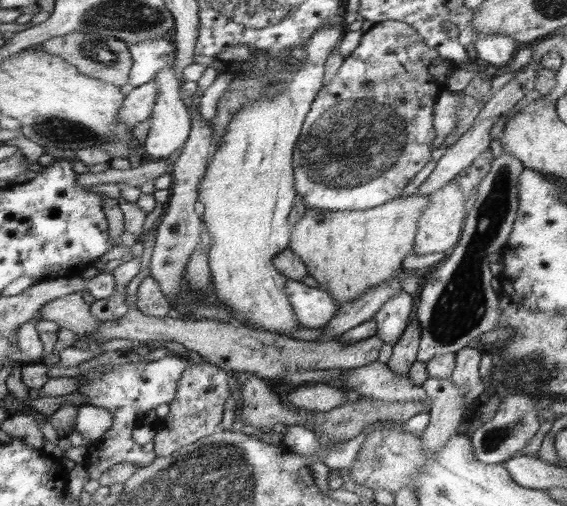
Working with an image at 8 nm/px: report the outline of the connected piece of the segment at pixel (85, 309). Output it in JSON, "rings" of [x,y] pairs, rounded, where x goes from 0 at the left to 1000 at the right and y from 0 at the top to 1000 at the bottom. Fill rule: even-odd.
{"rings":[[[141,579],[88,593],[71,609],[65,623],[72,623],[76,632],[101,636],[106,648],[125,652],[134,668],[162,660],[178,638]]]}

